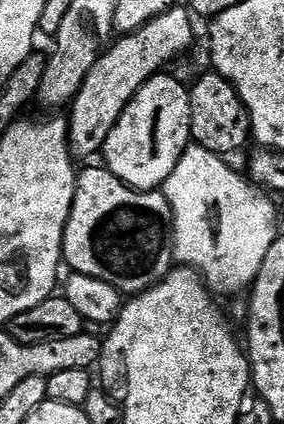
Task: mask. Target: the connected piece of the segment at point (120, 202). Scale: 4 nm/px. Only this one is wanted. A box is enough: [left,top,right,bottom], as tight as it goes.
[63,166,175,296]

